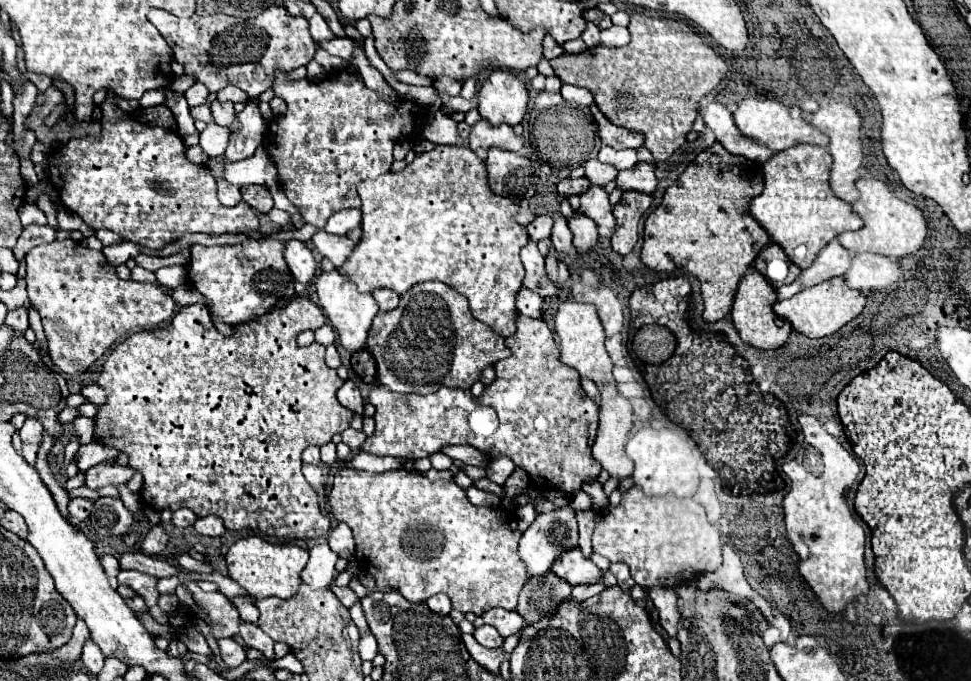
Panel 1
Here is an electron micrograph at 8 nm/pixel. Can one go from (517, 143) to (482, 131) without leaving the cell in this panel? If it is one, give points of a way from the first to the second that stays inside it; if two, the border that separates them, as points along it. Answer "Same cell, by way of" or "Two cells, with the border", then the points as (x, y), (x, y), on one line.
Same cell, by way of (500, 140)

